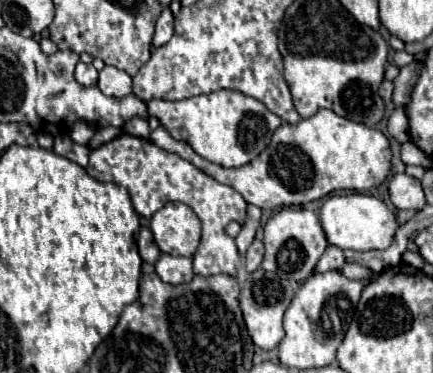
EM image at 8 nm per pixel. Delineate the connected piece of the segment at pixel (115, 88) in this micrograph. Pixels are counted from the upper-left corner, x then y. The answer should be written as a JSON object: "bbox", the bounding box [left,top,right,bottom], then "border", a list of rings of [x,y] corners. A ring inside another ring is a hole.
{"bbox":[97,65,131,97],"border":[[[105,65],[105,67],[99,71],[97,87],[99,87],[105,95],[125,97],[125,95],[131,93],[131,77],[129,77],[125,71],[117,69],[117,67]]]}

